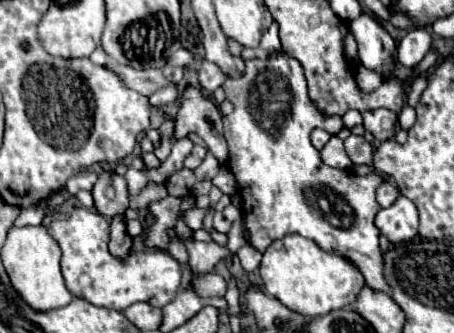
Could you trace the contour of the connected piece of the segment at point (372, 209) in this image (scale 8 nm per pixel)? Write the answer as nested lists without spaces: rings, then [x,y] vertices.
[[[283,49],[269,55],[265,61],[247,59],[245,71],[239,77],[227,77],[223,89],[233,105],[233,113],[223,117],[225,139],[229,145],[229,169],[237,179],[239,195],[243,199],[241,213],[249,229],[249,243],[263,253],[273,241],[283,239],[287,233],[299,233],[315,241],[323,251],[351,261],[363,273],[369,287],[389,293],[383,279],[379,229],[375,227],[375,215],[381,209],[375,199],[375,191],[383,183],[383,177],[379,173],[359,177],[353,171],[333,169],[321,161],[319,151],[309,141],[309,133],[315,127],[321,127],[327,133],[339,133],[343,129],[343,119],[339,115],[323,117],[311,107],[301,63]]]

